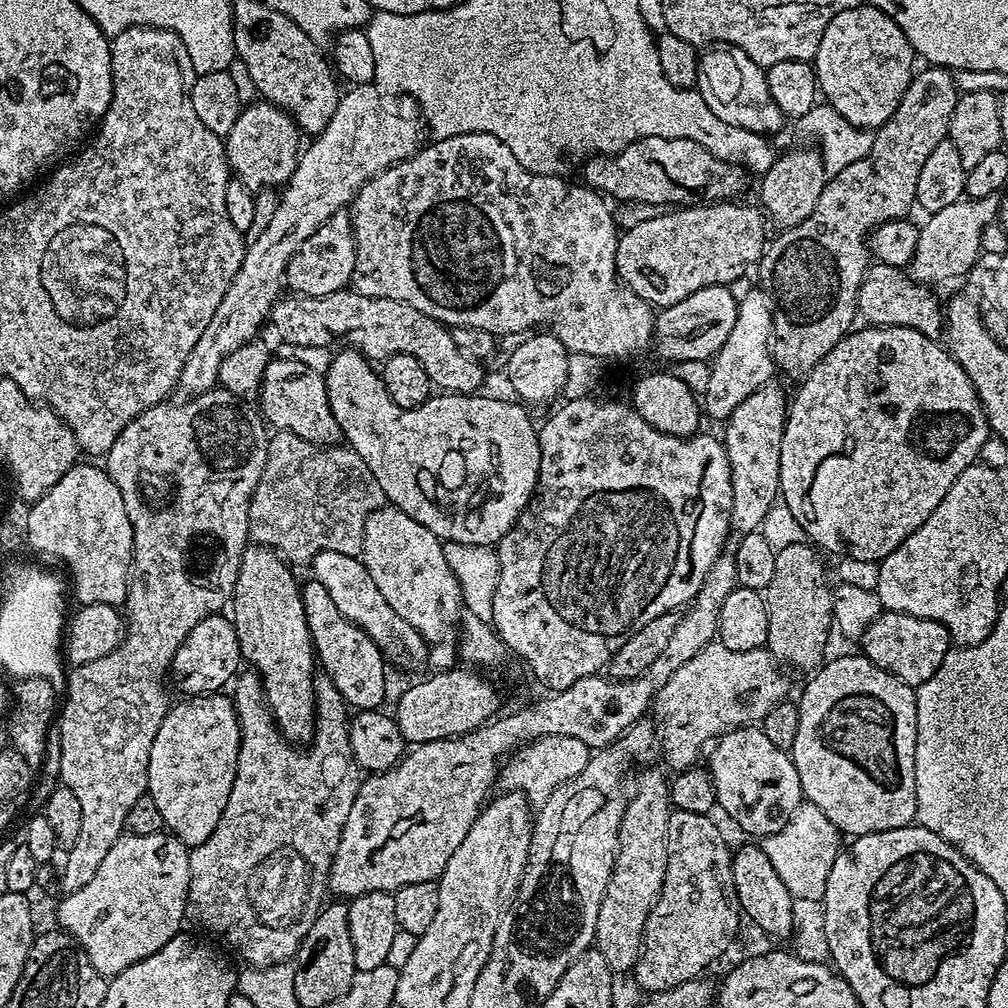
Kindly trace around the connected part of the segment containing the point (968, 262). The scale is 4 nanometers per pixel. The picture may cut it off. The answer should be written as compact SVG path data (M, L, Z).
M987 196L984 199L962 198L945 209L931 213L924 226L917 231L915 254L909 264L909 275L917 283L933 285L934 282L965 277L981 255L984 230L999 217L999 199Z

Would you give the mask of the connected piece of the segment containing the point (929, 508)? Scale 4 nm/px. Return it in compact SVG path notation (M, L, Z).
M875 326L857 327L855 330L842 337L838 346L814 366L814 370L803 380L799 381L796 397L791 397L788 405L788 417L784 423L782 434L782 454L780 455L780 496L782 503L790 510L790 514L797 520L804 531L805 537L817 549L825 548L836 556L849 556L852 560L873 560L879 562L885 560L934 510L938 510L938 502L946 498L946 490L954 486L958 474L966 470L972 464L977 463L982 442L990 434L988 419L984 413L982 402L974 390L974 382L962 370L962 366L952 357L943 343L929 338L913 328L902 326L890 326L889 328L877 328Z

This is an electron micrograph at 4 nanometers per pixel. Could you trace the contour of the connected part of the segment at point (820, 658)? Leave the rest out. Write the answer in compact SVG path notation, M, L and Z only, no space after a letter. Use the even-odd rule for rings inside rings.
M811 543L788 545L779 549L774 562L774 575L762 589L766 602L766 618L770 621L767 649L773 660L781 665L801 668L804 674L825 663L824 647L828 644L828 631L833 631L833 589L820 561L817 549Z

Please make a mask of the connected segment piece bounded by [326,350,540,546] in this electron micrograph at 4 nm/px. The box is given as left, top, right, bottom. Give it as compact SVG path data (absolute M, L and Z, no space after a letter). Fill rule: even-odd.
M355 350L340 351L344 352L337 351L333 355L326 373L329 408L333 411L338 426L341 427L343 439L360 455L362 462L366 462L370 466L374 478L378 478L378 485L382 486L385 501L391 507L410 514L410 518L414 518L414 522L418 522L420 527L430 530L430 534L437 536L441 542L499 545L500 539L514 526L514 522L523 514L524 507L531 500L533 492L536 491L536 479L540 473L538 428L535 423L532 425L532 420L528 417L527 410L529 411L529 409L523 403L511 404L508 400L495 400L492 396L484 396L485 394L436 394L417 408L400 408L392 401L390 394L386 394L383 375L377 369L375 372L374 369L367 368L367 366L372 366L366 363L363 354Z

